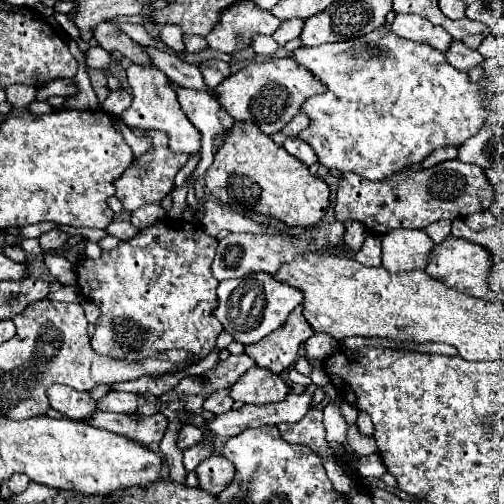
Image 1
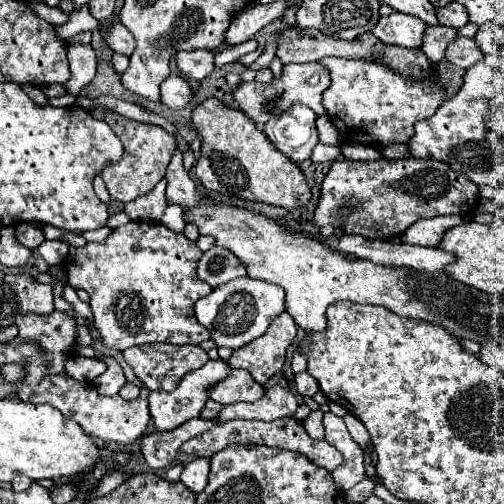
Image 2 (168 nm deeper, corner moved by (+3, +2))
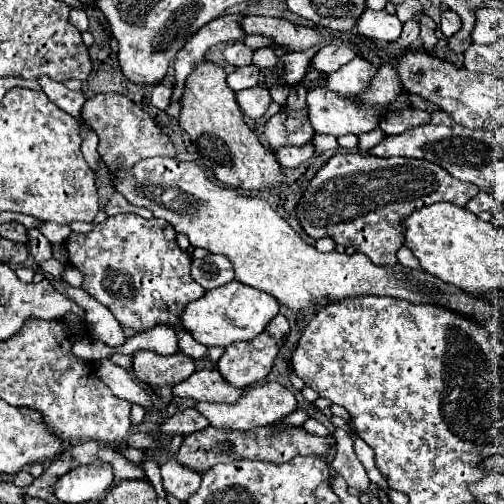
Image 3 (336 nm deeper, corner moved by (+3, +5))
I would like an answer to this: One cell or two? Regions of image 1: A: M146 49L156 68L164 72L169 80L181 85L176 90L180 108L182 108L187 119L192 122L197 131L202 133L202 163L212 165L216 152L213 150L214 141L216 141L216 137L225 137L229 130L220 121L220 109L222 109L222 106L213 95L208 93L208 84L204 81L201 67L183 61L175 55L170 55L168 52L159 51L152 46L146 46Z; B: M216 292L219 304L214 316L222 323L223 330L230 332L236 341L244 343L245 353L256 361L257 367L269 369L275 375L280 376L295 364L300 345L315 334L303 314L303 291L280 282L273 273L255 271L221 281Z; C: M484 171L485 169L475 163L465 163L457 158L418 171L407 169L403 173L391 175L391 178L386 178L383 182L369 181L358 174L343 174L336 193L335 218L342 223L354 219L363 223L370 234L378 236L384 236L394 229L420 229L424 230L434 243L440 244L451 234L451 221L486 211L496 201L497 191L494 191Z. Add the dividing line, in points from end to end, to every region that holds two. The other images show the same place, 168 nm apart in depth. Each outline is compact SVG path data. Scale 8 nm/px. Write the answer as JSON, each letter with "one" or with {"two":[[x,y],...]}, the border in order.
{"A":{"two":[[180,86],[194,89],[207,91]]},"B":{"two":[[301,306],[299,305],[287,317],[282,326],[266,334],[259,341],[245,346]]},"C":{"two":[[450,222],[447,219],[435,220],[423,229]]}}

